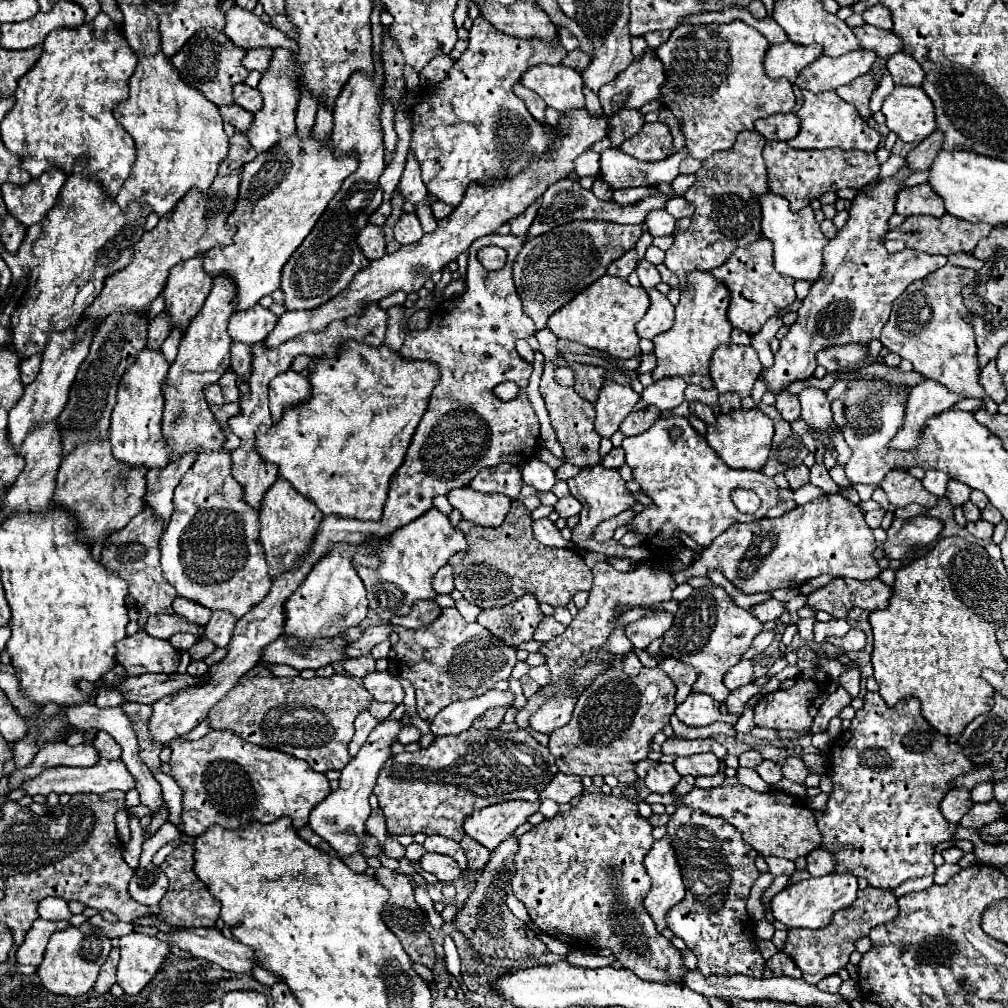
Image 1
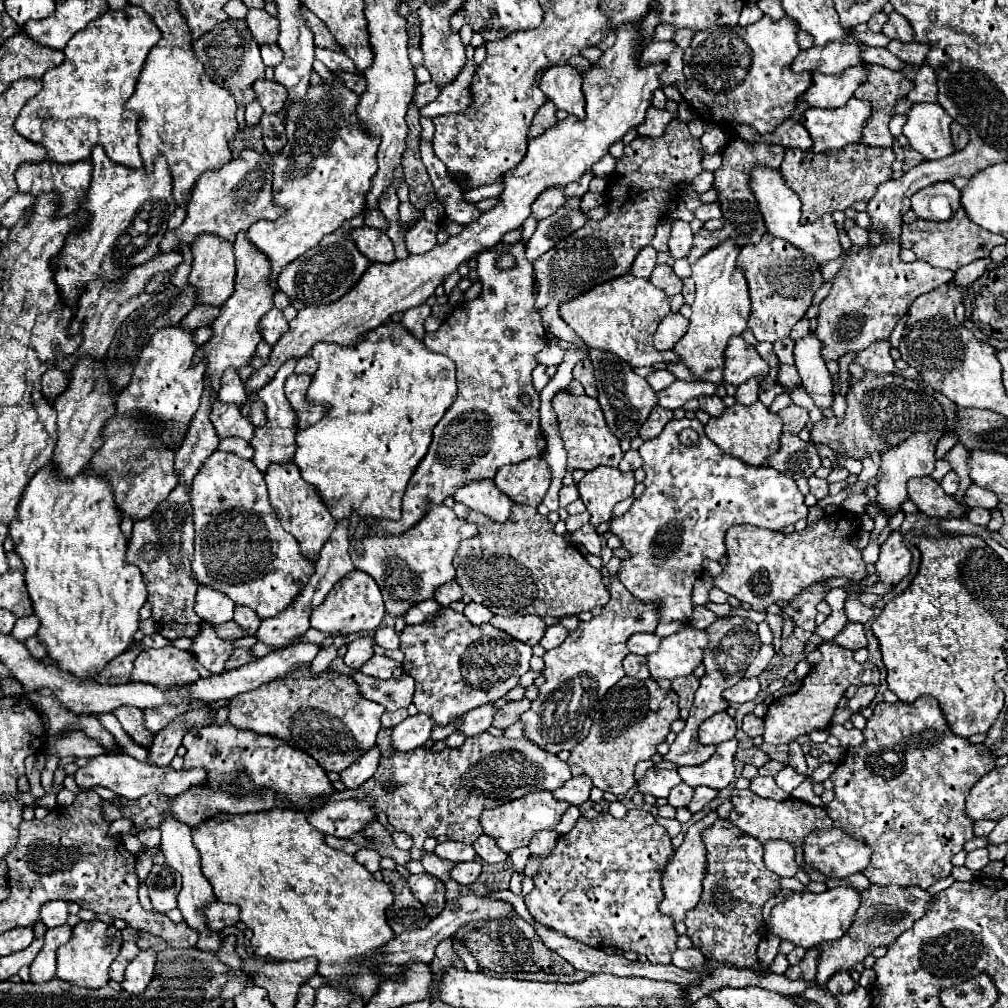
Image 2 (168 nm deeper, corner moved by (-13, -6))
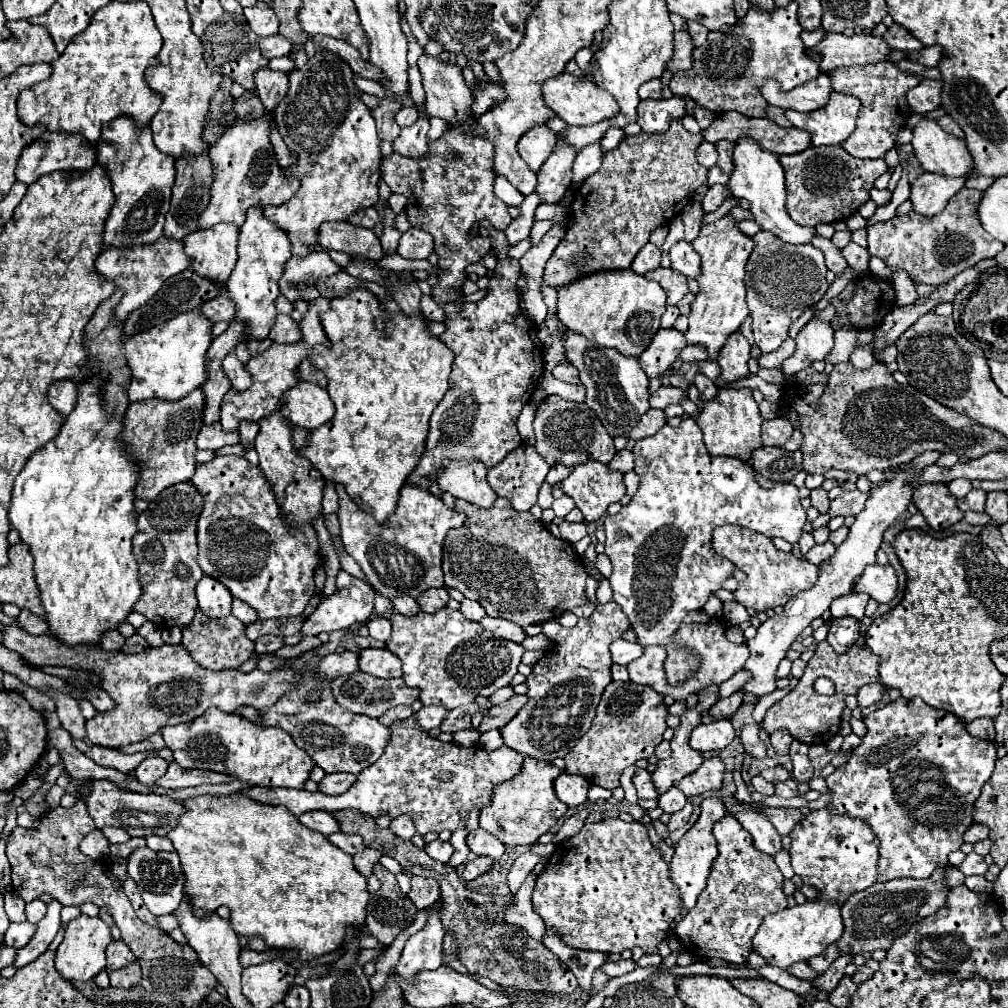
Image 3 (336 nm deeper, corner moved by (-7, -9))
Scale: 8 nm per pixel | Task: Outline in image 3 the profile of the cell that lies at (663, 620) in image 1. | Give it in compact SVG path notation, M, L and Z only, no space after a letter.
M617 639L611 643L611 657L613 657L613 663L619 663L619 665L629 665L633 659L641 657L643 655L643 647L637 645L637 643L629 643L625 639Z

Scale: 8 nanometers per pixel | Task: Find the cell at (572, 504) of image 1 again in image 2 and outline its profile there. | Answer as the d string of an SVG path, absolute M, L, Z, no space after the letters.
M581 512L581 514L575 514L575 516L569 516L565 522L567 522L567 530L569 532L575 532L575 530L579 530L583 524L587 524L589 522L589 512Z

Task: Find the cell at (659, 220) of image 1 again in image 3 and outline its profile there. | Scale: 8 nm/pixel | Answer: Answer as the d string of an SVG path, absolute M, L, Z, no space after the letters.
M679 241L677 245L671 247L671 267L677 269L679 273L683 273L685 277L697 279L699 275L699 253L695 253L695 249L691 247L691 243L687 241Z

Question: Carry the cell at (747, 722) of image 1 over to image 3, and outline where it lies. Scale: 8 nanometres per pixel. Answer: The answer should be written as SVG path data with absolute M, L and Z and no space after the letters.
M709 757L703 761L703 765L683 777L679 783L675 783L677 789L681 789L685 793L685 797L695 797L701 795L705 791L713 791L713 789L721 789L721 781L723 781L723 761L719 757Z

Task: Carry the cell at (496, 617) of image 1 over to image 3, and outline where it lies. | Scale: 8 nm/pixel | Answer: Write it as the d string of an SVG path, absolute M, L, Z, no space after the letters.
M485 615L481 621L483 629L491 631L495 637L501 637L501 639L507 639L507 641L515 641L515 643L521 643L525 639L525 633L519 625L507 621L507 619L495 619L495 617L489 617Z

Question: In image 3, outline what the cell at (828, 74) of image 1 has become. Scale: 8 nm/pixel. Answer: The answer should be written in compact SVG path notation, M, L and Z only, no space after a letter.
M821 73L817 79L799 85L793 91L783 91L775 81L767 81L763 83L763 87L759 87L759 93L767 99L769 105L809 113L821 109L829 101L831 79L827 79L827 75Z

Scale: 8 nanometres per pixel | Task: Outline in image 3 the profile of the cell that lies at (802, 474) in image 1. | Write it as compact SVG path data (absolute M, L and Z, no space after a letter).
M813 489L811 495L809 495L809 499L811 499L811 505L813 505L819 513L827 513L827 511L829 511L827 491L823 491L823 489Z

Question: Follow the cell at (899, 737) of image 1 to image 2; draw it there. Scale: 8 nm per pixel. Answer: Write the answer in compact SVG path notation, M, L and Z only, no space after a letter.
M921 696L913 704L877 704L863 734L863 744L849 748L831 774L835 798L825 806L827 816L835 828L845 828L849 836L869 844L873 854L863 874L873 884L919 886L927 890L951 874L951 858L975 836L973 822L965 816L965 798L975 782L995 768L995 758L983 744L969 744L965 738L955 736L933 696Z

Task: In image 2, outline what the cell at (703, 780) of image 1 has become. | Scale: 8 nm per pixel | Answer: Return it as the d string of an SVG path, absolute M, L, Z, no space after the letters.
M705 786L695 788L695 796L693 796L691 804L689 804L689 812L699 812L699 810L701 810L703 806L707 806L715 796L717 796L717 790L715 790L715 788L705 788Z

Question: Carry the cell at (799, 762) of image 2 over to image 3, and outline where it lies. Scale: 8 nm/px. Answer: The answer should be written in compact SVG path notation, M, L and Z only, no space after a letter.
M779 729L779 731L775 731L775 733L771 735L771 745L775 747L775 751L777 751L779 755L781 755L781 753L789 753L791 741L793 741L793 737L789 735L789 731L783 731L783 729Z

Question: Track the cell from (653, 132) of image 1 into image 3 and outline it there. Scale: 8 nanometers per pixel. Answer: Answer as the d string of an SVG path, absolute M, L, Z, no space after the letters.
M673 119L669 131L665 133L629 135L619 143L619 147L607 151L601 169L595 175L587 177L579 185L581 189L575 191L573 203L569 207L571 225L567 225L565 239L561 239L551 259L547 261L543 281L551 287L559 287L585 275L591 275L595 271L627 269L635 259L635 255L639 253L639 249L649 243L649 235L657 227L667 225L673 217L681 215L683 207L693 199L693 193L701 185L707 185L707 169L699 165L695 159L695 149L699 147L701 141L703 137L699 133L693 135L685 131L681 119Z

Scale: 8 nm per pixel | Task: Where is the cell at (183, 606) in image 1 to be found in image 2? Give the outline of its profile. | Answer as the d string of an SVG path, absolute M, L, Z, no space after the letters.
M199 586L197 598L195 598L195 610L203 622L209 622L209 624L229 622L233 618L233 608L235 604L225 594Z

